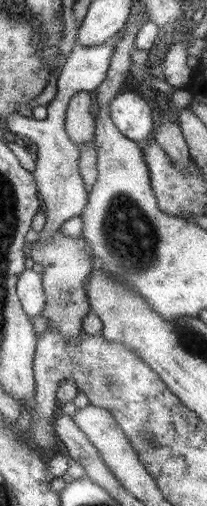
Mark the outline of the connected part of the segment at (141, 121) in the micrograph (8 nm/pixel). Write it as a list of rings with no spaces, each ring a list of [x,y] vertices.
[[[119,92],[109,102],[109,117],[127,139],[142,144],[153,129],[151,109],[139,94]]]

